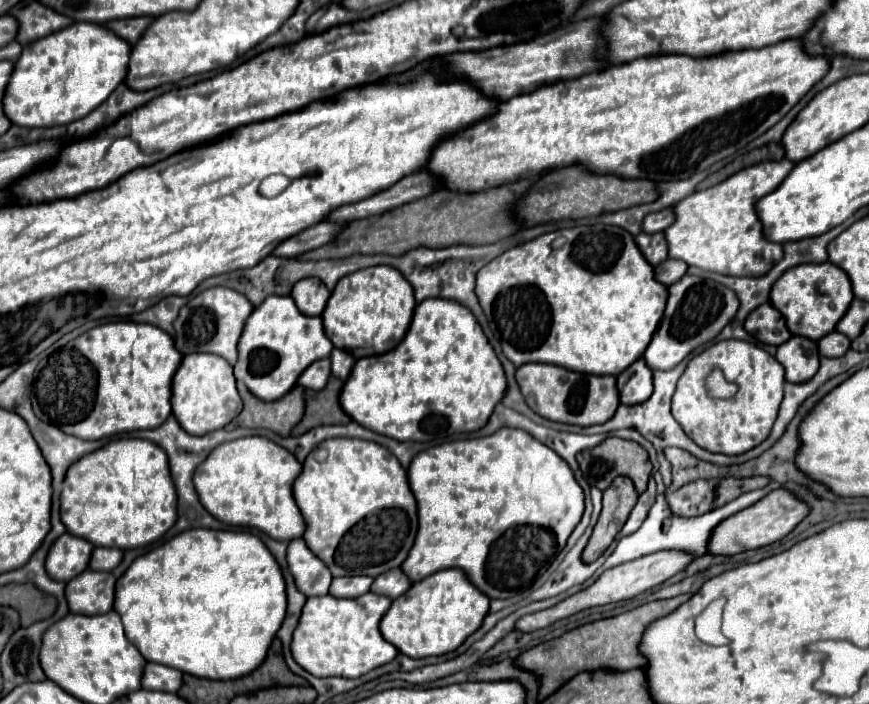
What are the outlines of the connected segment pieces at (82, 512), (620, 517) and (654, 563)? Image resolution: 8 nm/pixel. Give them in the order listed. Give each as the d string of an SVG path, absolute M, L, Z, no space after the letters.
M121 438L81 458L63 482L61 522L69 534L79 538L107 536L107 540L87 540L93 546L124 551L159 542L177 522L177 490L165 450L149 440Z
M617 476L611 482L611 486L603 492L603 510L589 538L589 544L583 550L583 562L595 562L609 548L617 532L623 528L629 512L637 504L637 498L639 494L631 478Z
M661 550L661 552L655 552L655 554L649 554L649 556L643 556L639 560L633 560L633 562L625 562L621 566L615 566L615 568L609 568L605 570L593 586L569 596L567 600L547 608L547 610L541 610L541 612L535 612L535 614L529 614L529 616L523 616L519 618L517 622L517 630L521 632L533 632L533 630L541 630L541 628L547 628L551 626L553 622L561 620L561 618L567 618L575 612L581 612L585 608L593 608L593 606L601 606L601 604L609 604L609 602L619 602L619 600L629 600L649 588L655 588L659 584L663 584L665 580L669 580L671 576L683 572L689 564L693 562L693 554L689 552L681 552L681 550Z

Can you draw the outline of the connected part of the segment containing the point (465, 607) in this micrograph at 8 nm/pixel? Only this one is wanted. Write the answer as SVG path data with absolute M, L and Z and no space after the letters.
M441 570L413 584L401 598L393 600L389 612L381 620L381 634L399 652L411 658L441 656L457 650L467 636L479 630L489 612L489 598L477 590L463 570Z

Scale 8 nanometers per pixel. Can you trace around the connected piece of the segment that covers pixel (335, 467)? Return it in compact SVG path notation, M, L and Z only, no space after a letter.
M331 438L329 442L321 442L317 448L309 454L309 458L303 462L303 472L301 476L295 480L293 484L293 494L295 494L295 502L307 522L307 532L305 532L305 542L307 546L313 550L313 554L317 554L317 558L321 558L333 576L379 576L391 568L397 568L405 562L413 542L415 542L415 536L417 536L417 502L415 502L415 496L409 488L409 480L407 480L407 472L403 470L403 466L399 464L399 460L387 450L383 448L381 444L377 442L367 442L367 440L357 440L357 438Z

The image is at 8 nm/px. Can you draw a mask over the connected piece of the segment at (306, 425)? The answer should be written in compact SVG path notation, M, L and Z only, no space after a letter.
M331 376L323 390L307 392L303 420L291 430L291 436L299 436L305 430L311 430L313 426L321 424L347 424L351 418L339 406L341 388L343 382L337 382L337 378Z

